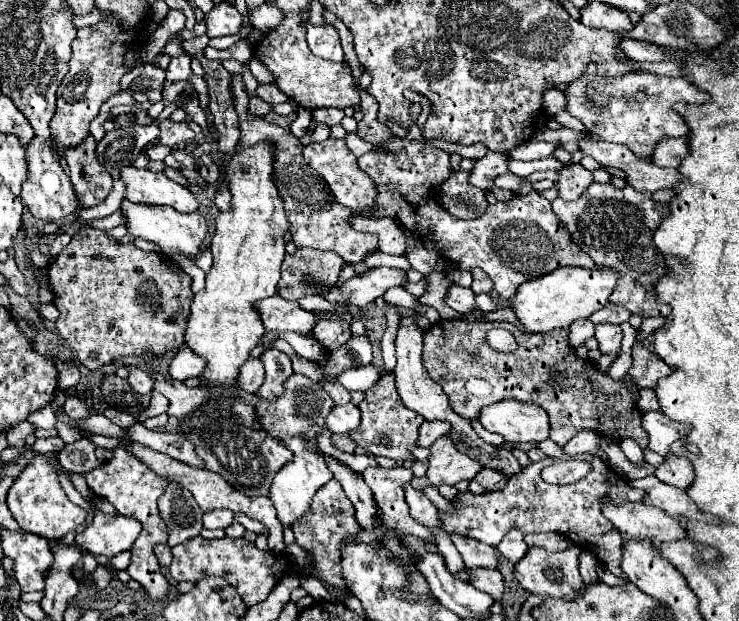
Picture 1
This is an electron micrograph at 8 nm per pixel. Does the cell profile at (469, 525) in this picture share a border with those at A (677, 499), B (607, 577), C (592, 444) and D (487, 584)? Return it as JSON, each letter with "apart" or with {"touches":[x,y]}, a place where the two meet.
{"A":{"touches":[638,488]},"B":{"touches":[609,570]},"C":{"touches":[598,456]},"D":"apart"}

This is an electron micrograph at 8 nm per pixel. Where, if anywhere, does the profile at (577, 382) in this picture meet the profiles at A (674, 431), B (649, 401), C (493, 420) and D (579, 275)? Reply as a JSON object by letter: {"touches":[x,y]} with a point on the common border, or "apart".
{"A":{"touches":[644,429]},"B":{"touches":[647,387]},"C":{"touches":[521,401]},"D":{"touches":[546,331]}}

